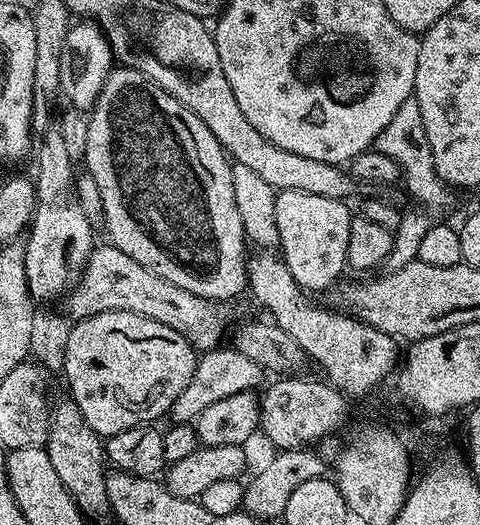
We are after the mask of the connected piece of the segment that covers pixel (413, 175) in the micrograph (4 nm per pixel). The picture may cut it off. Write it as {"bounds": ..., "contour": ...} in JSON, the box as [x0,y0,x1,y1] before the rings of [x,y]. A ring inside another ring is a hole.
{"bounds":[373,100,455,213],"contour":[[[414,100],[400,103],[400,111],[396,111],[396,115],[392,115],[392,123],[388,123],[384,131],[380,131],[380,135],[374,140],[373,148],[391,157],[401,167],[407,191],[428,212],[442,213],[453,203],[455,194],[451,192],[446,182],[440,179],[436,171],[432,151],[428,147],[428,135],[424,131],[424,119],[420,119],[420,107]]]}

